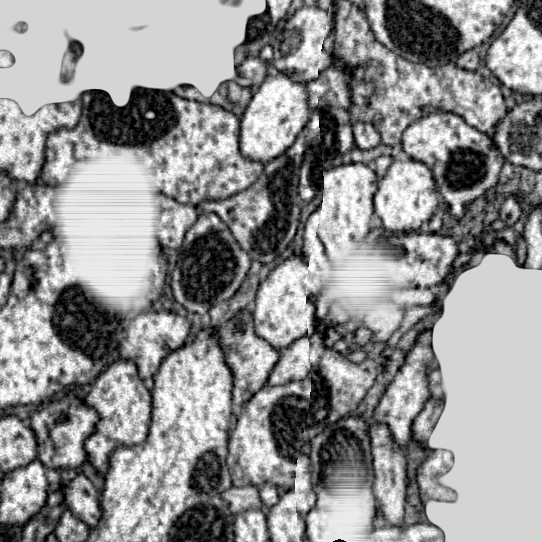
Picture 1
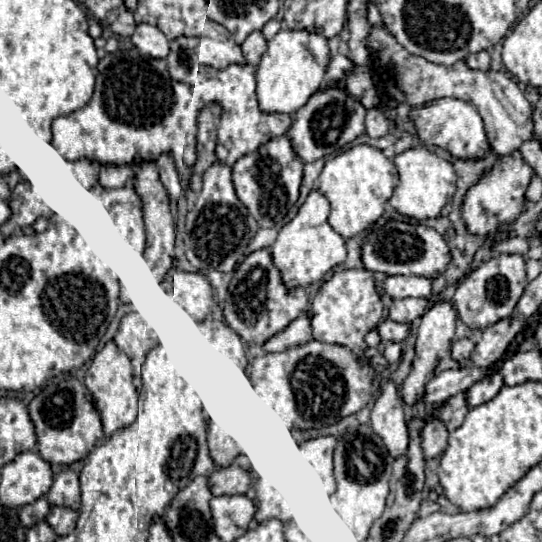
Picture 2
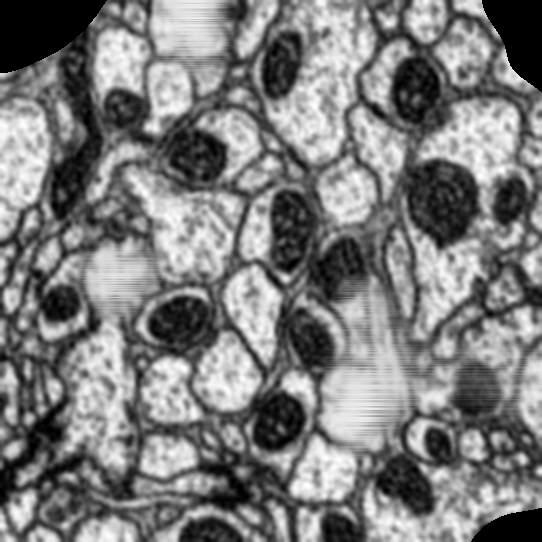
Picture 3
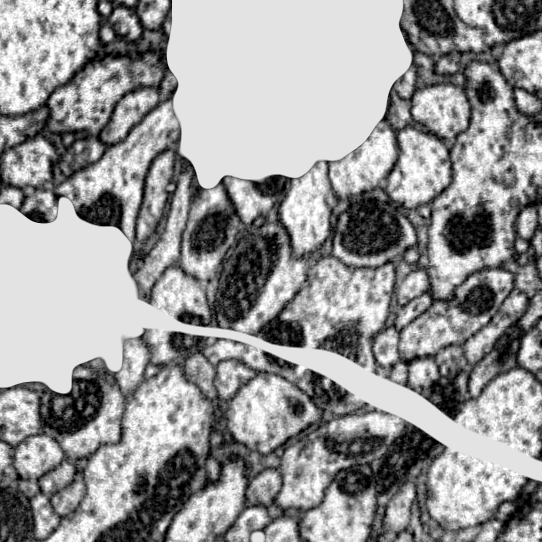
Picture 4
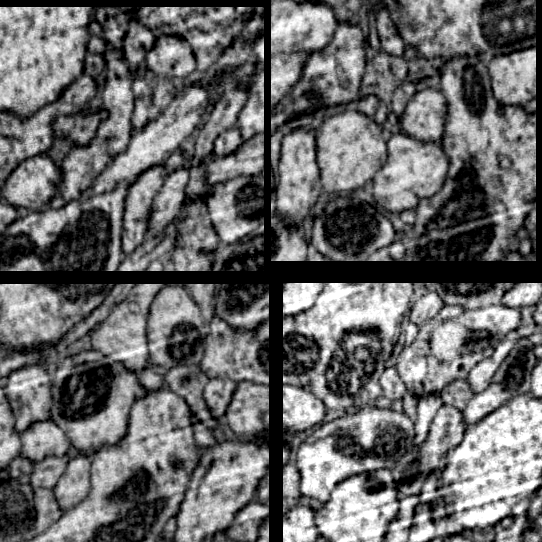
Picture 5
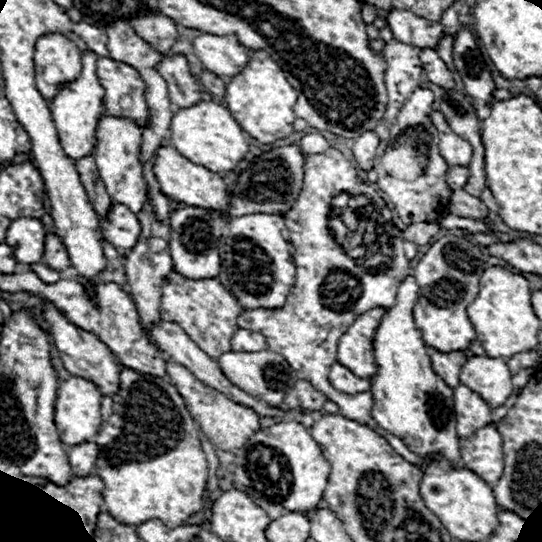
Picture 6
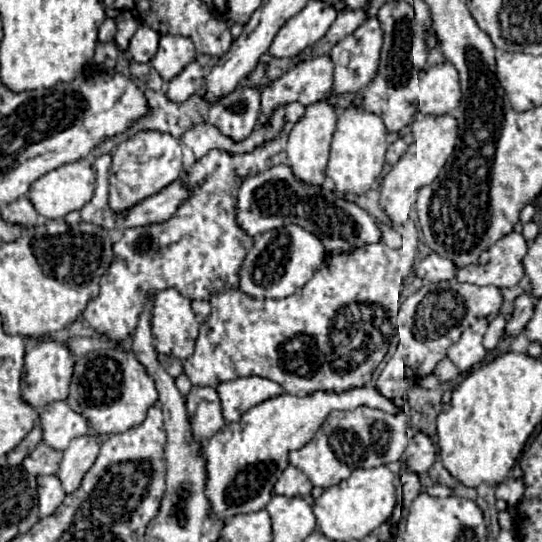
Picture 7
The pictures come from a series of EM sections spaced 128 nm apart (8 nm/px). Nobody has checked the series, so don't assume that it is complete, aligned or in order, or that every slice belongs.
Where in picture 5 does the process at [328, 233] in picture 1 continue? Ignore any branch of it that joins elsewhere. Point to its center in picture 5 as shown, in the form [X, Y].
[350, 149]

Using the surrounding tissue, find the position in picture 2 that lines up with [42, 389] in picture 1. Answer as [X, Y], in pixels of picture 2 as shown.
[35, 387]

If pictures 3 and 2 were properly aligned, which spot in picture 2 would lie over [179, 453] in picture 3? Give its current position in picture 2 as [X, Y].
[437, 114]

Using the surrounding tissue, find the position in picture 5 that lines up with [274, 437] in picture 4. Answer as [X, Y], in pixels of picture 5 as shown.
[289, 438]

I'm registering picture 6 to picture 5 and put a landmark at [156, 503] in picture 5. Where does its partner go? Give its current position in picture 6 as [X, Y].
[403, 479]

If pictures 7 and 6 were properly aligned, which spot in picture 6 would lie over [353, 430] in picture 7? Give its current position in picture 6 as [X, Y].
[436, 273]

